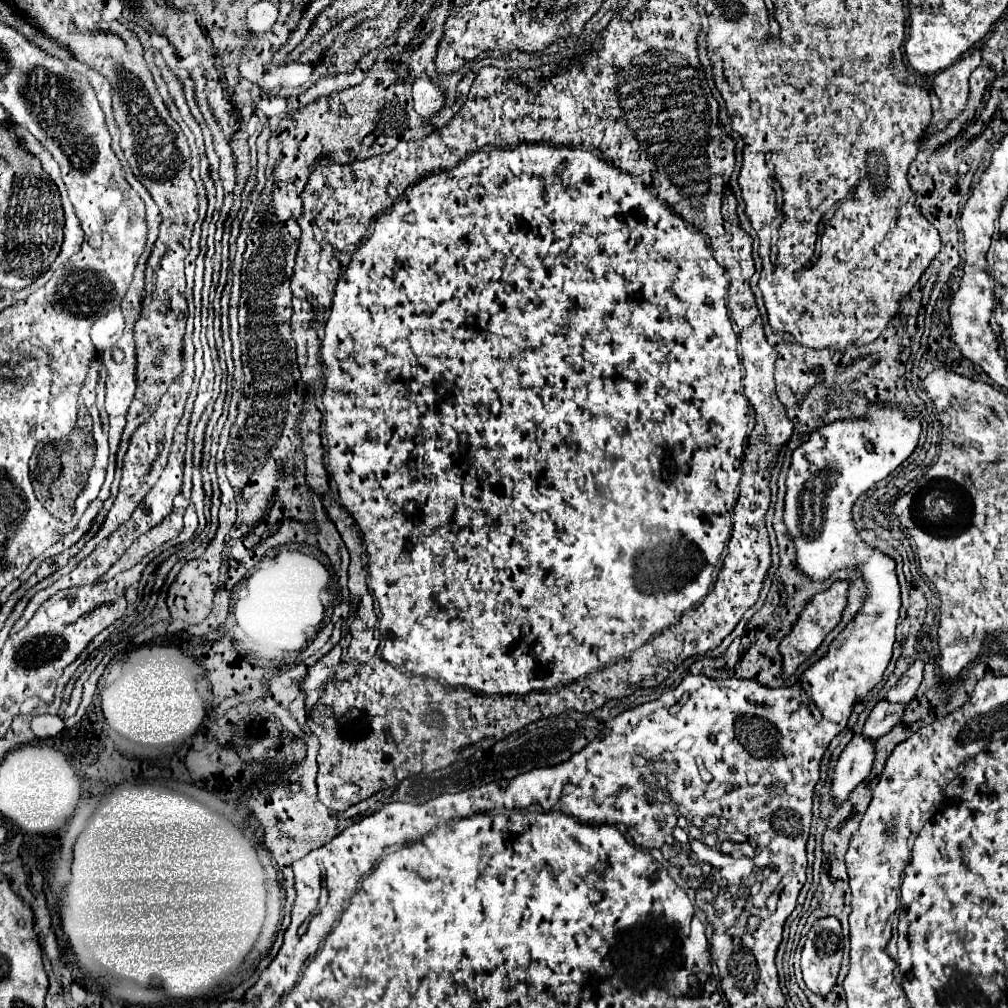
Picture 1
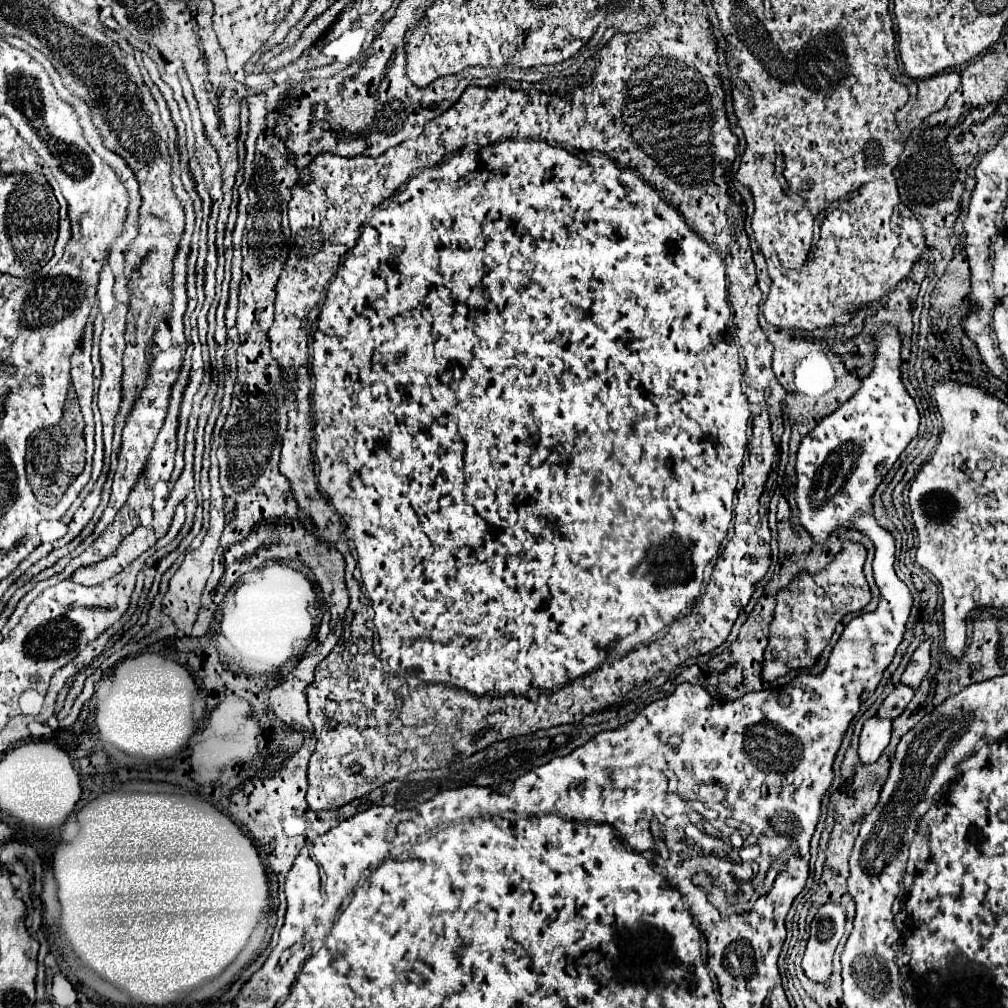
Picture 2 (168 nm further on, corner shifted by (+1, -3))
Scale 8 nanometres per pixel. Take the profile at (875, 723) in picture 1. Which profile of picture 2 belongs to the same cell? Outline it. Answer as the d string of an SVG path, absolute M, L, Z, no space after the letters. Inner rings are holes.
M898 684L896 688L894 688L894 692L882 702L882 706L880 706L880 710L878 710L878 716L880 718L898 718L902 712L904 712L904 708L908 706L908 702L912 700L912 696L914 696L914 692L912 692L912 686L904 686L904 684Z

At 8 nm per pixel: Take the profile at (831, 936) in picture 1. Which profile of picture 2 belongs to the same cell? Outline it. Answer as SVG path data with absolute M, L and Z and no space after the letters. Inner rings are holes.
M822 904L810 924L810 940L802 960L806 976L814 982L826 982L832 972L832 954L844 934L846 910L840 904Z

